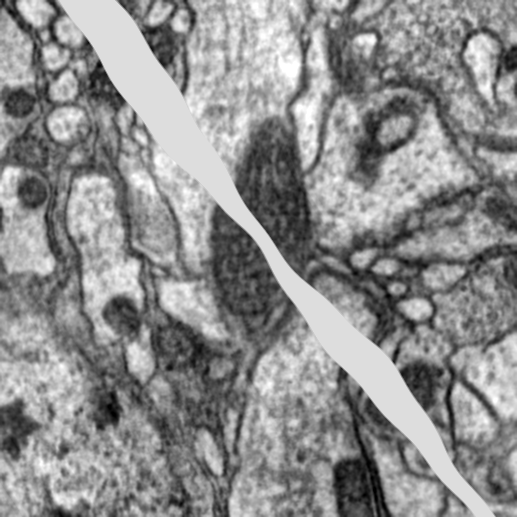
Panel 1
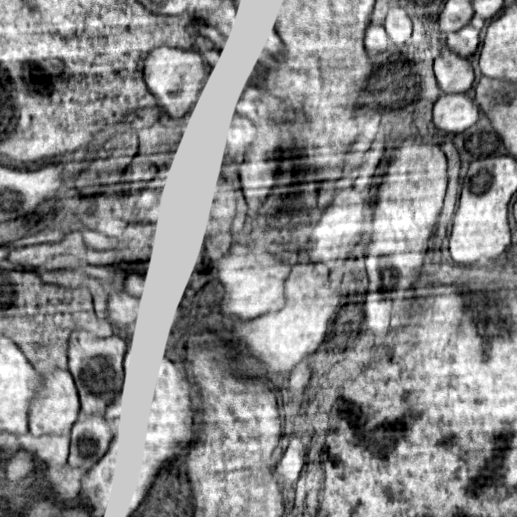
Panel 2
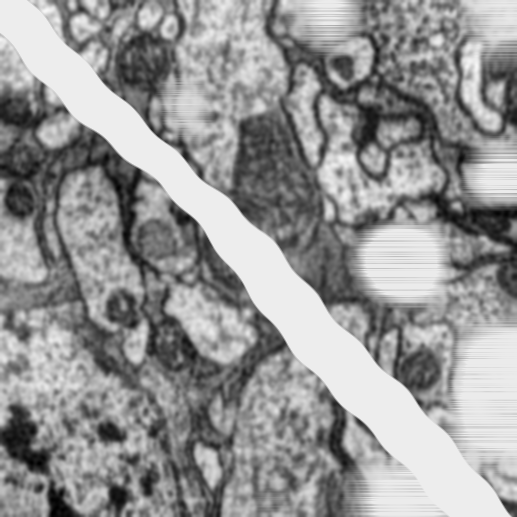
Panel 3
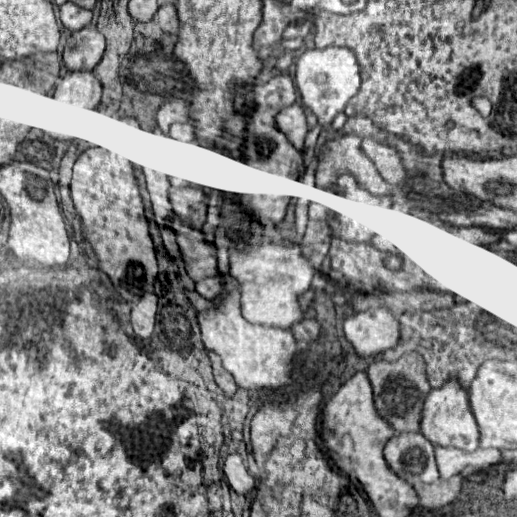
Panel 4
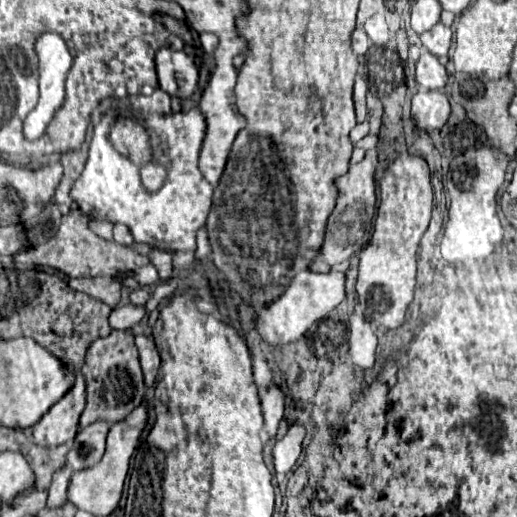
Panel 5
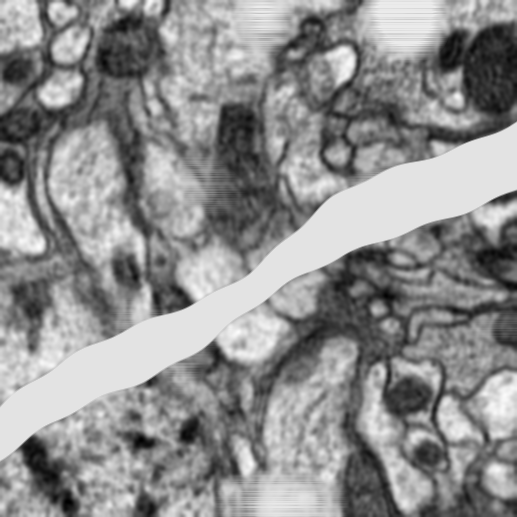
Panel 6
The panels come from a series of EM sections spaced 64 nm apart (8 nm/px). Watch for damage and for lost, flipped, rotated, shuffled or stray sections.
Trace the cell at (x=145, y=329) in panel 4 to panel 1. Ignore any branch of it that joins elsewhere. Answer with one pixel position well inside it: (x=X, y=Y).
(x=142, y=359)

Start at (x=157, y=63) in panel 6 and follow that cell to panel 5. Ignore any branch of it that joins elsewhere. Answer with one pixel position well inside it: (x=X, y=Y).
(x=359, y=89)

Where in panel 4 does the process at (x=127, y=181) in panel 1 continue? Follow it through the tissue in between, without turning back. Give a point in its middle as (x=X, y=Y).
(x=199, y=259)

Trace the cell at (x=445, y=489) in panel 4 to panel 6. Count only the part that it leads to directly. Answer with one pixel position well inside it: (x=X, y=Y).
(x=450, y=499)

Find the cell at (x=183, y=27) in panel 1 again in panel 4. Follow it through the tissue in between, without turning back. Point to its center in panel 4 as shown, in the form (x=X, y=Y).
(x=167, y=17)

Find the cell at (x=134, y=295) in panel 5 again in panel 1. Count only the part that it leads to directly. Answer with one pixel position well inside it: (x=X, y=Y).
(x=398, y=288)

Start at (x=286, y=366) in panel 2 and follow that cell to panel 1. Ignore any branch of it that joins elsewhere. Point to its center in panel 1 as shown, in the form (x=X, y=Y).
(x=186, y=299)

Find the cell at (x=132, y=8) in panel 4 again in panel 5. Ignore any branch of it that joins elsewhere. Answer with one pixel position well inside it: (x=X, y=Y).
(x=375, y=27)

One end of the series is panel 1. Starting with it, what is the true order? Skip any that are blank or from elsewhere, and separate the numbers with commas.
1, 5, 3, 6, 2, 4

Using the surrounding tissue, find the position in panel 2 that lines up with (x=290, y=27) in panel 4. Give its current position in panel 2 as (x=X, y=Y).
(x=215, y=28)

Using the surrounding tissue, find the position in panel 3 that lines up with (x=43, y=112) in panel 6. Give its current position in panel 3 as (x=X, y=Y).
(x=42, y=150)

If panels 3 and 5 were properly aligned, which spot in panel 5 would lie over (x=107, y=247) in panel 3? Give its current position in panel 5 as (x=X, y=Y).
(x=388, y=229)

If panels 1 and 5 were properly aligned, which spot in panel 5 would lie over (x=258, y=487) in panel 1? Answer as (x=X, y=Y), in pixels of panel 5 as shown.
(x=240, y=477)

